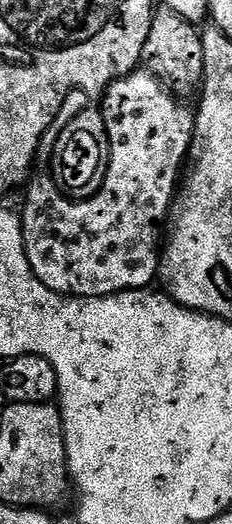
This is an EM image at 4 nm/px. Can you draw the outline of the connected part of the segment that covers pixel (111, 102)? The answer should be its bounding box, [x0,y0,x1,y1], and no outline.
[20,69,196,299]

